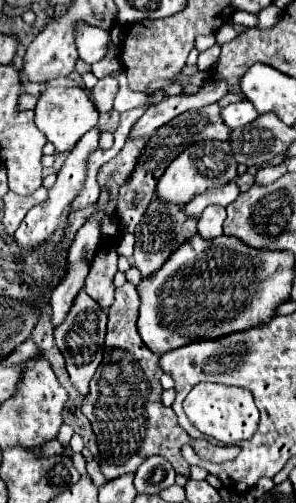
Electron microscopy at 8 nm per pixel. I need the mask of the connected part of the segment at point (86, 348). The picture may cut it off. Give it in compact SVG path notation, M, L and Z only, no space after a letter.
M84 291L78 293L64 323L54 331L54 339L66 359L66 369L70 373L70 381L72 381L74 389L80 391L80 395L84 395L84 397L88 395L88 383L94 377L94 373L102 361L104 335L106 335L106 311L96 301L92 301Z

